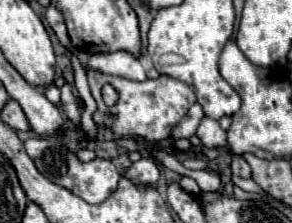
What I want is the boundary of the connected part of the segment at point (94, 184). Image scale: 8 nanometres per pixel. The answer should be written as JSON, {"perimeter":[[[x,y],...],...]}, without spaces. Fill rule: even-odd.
{"perimeter":[[[29,138],[25,140],[25,150],[27,154],[33,158],[37,170],[49,178],[51,182],[67,188],[69,192],[73,192],[75,196],[83,198],[85,202],[89,204],[101,204],[103,200],[107,200],[113,190],[117,188],[117,182],[119,182],[119,172],[115,168],[115,164],[111,160],[103,160],[103,158],[95,158],[91,162],[81,162],[75,152],[71,152],[69,148],[61,146],[57,140],[53,138]]]}

